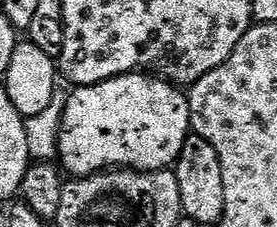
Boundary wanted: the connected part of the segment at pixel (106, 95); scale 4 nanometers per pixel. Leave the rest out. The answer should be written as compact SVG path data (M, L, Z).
M142 71L127 72L124 76L114 76L93 86L76 87L68 95L59 131L57 160L62 171L75 178L94 176L104 170L156 172L174 165L181 154L181 146L185 146L185 138L190 135L191 101L188 93L166 78Z

